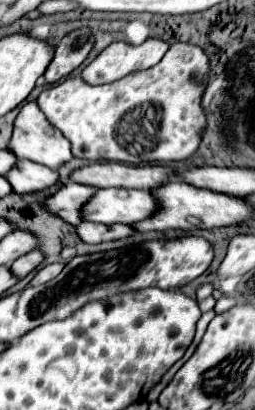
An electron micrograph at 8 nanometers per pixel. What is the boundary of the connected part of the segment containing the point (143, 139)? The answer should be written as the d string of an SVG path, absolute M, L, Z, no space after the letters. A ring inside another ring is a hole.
M175 43L169 47L167 55L161 63L125 75L119 81L107 85L87 85L81 77L65 79L39 95L39 107L47 115L53 127L57 127L73 147L73 155L87 161L117 161L129 165L143 163L161 163L161 161L183 161L191 157L199 143L201 133L205 129L205 113L201 109L201 95L207 85L209 59L201 47L189 43ZM191 75L199 75L201 83L191 81Z

